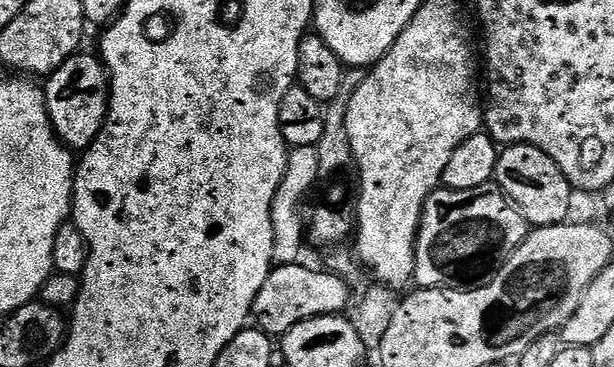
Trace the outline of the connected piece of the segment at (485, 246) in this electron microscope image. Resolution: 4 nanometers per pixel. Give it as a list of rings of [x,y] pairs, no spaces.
[[[486,185],[470,191],[453,191],[442,186],[427,197],[421,214],[421,224],[417,230],[417,252],[413,279],[418,288],[450,287],[464,291],[470,287],[483,287],[497,270],[519,249],[519,245],[529,236],[531,228],[525,218],[517,212],[512,201],[496,186]]]

